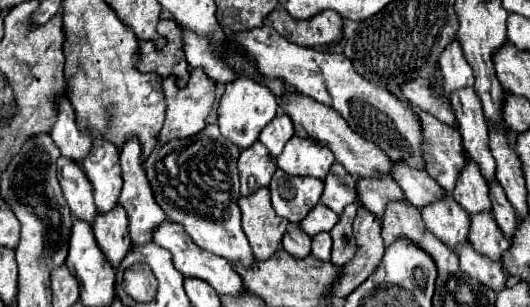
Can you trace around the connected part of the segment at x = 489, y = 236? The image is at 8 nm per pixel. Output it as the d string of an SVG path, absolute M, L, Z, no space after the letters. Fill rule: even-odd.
M472 215L470 217L470 243L482 255L500 261L504 251L510 247L510 241L502 235L492 215Z

